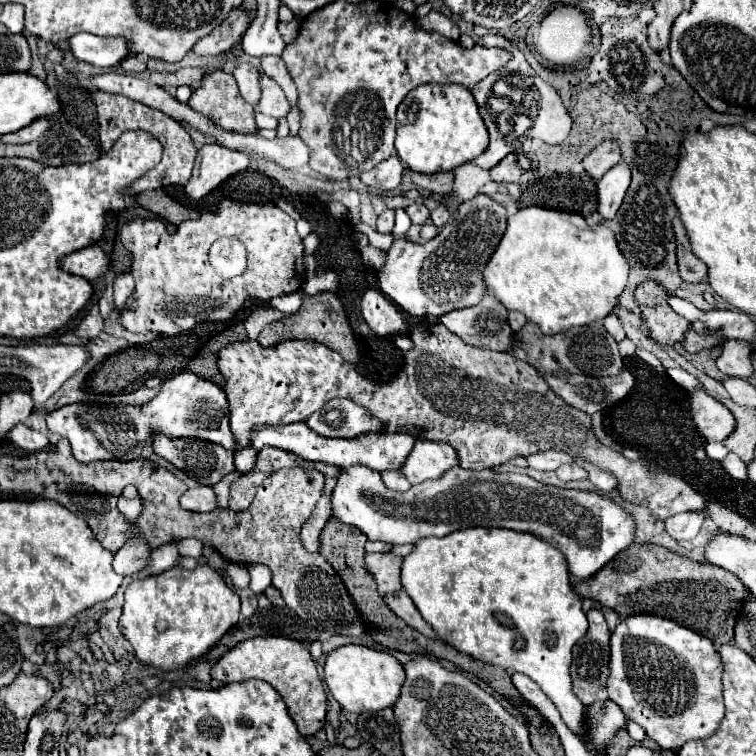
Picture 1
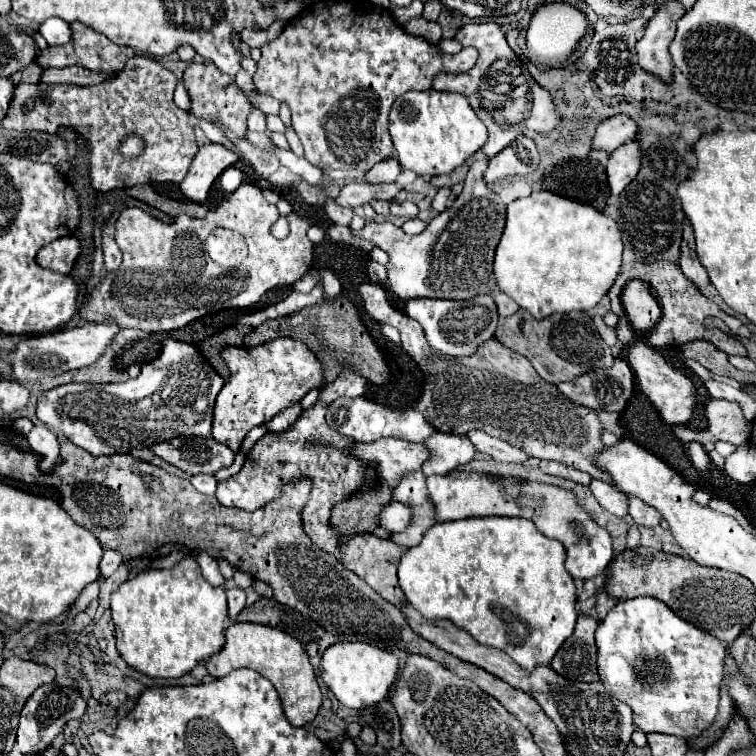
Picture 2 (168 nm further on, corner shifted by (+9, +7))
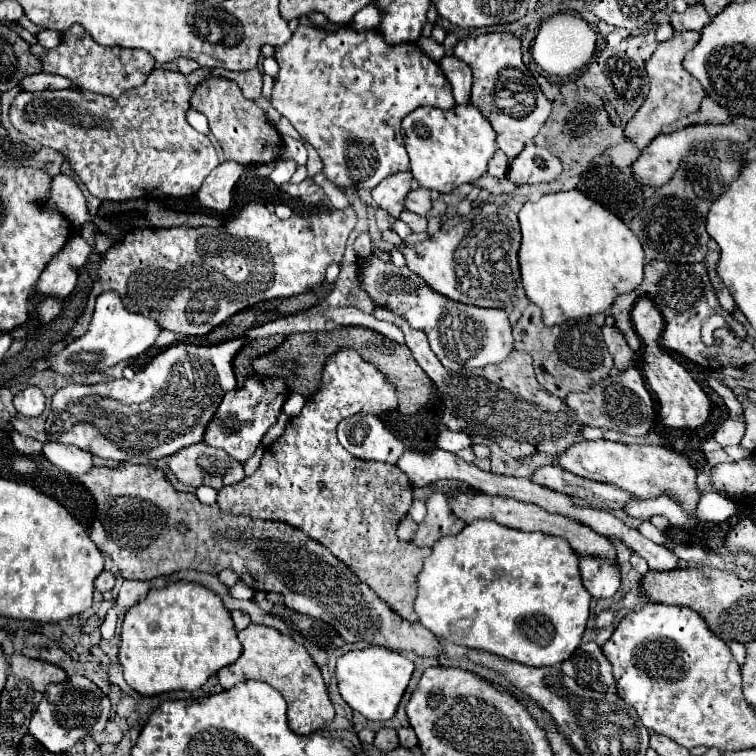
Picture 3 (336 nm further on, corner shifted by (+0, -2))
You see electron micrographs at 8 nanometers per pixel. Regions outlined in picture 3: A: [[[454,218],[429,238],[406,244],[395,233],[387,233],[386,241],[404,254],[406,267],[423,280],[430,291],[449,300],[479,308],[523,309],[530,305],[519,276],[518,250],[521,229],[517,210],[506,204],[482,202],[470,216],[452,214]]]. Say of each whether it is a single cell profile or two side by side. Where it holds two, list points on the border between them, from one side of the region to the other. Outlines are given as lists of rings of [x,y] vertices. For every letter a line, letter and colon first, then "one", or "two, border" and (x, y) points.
A: one

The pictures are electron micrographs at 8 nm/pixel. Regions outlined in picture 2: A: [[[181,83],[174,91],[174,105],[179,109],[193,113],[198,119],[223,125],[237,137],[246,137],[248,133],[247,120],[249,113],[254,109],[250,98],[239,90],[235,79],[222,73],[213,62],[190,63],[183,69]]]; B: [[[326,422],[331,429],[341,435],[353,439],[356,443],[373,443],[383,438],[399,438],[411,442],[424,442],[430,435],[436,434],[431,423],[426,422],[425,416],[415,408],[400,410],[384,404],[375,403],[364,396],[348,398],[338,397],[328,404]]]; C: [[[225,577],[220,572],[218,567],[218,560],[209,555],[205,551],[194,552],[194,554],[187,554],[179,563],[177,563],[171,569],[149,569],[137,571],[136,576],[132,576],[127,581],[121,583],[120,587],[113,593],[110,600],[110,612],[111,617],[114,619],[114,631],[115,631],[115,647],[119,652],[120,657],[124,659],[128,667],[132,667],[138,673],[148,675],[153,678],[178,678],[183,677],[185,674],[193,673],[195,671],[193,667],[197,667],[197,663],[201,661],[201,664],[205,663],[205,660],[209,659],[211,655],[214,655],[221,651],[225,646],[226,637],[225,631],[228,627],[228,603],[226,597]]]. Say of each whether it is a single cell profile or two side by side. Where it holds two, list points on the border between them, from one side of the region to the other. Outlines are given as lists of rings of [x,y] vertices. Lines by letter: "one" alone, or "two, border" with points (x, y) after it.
A: two, border (180, 83), (188, 95), (190, 111)
B: one
C: two, border (194, 554), (194, 559), (201, 574), (212, 584), (220, 585), (223, 588)

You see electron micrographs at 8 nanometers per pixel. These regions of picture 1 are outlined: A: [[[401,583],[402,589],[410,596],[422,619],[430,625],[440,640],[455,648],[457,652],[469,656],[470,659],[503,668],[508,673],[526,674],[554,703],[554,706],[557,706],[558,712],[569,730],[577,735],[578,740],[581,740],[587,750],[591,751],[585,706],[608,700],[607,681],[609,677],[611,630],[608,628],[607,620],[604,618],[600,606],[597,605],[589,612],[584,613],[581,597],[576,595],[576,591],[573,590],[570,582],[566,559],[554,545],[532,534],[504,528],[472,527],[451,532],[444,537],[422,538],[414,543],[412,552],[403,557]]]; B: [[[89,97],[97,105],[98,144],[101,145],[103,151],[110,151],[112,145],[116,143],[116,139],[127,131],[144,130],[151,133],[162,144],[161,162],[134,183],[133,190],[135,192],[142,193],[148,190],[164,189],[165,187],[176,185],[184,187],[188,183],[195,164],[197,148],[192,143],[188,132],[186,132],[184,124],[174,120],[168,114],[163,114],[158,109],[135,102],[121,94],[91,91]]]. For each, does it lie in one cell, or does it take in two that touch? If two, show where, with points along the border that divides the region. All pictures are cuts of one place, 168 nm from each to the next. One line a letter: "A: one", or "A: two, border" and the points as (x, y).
A: two, border (586, 613), (587, 629), (572, 647), (569, 667), (572, 689), (585, 705)
B: one

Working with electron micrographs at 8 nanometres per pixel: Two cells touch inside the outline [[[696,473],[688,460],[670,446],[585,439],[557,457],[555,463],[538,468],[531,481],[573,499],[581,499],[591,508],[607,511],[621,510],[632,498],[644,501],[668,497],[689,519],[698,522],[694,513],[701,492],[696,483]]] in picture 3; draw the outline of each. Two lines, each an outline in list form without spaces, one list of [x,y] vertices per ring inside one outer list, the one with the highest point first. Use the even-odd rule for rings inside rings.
[[[585,439],[557,457],[556,463],[575,476],[621,488],[635,499],[644,501],[656,497],[668,497],[686,513],[689,519],[698,522],[698,518],[694,516],[701,495],[696,483],[697,471],[685,457],[670,446]]]
[[[557,463],[543,466],[535,471],[531,481],[552,490],[581,499],[586,506],[607,511],[618,511],[632,500],[628,492],[612,484],[603,484],[571,474]]]

